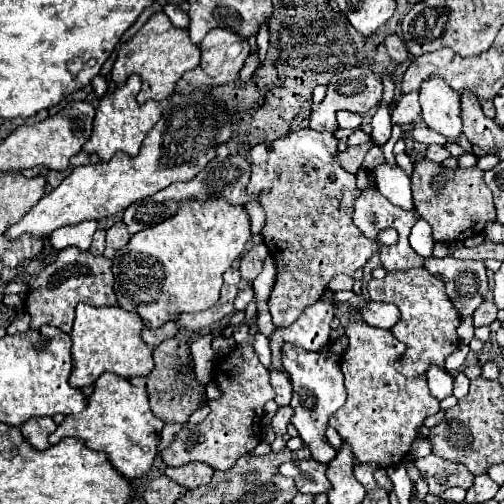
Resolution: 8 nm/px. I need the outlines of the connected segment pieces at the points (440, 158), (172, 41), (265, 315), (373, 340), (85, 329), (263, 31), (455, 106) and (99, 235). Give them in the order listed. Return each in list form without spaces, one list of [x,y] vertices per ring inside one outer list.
[[[435,144],[435,146],[429,146],[429,148],[427,148],[425,156],[427,156],[429,160],[433,160],[433,162],[441,163],[447,159],[449,152],[447,152],[443,146],[437,146],[437,144]]]
[[[157,12],[141,26],[141,30],[133,38],[129,38],[127,42],[123,42],[119,46],[117,60],[111,70],[111,80],[119,88],[125,84],[125,80],[131,74],[137,74],[137,76],[141,76],[141,82],[143,82],[137,102],[143,104],[147,100],[163,100],[173,94],[177,80],[187,70],[193,70],[199,66],[199,58],[201,58],[199,46],[191,44],[189,32],[175,28],[165,12]]]
[[[257,302],[257,318],[255,318],[255,322],[257,322],[259,332],[265,334],[265,336],[269,336],[275,330],[275,326],[271,322],[269,308],[267,308],[267,302]]]
[[[357,320],[345,328],[345,334],[349,336],[349,348],[341,356],[341,372],[345,376],[347,402],[331,416],[329,426],[351,446],[351,452],[359,462],[373,462],[383,468],[401,464],[417,438],[423,420],[441,410],[439,400],[431,396],[423,376],[409,380],[393,368],[393,362],[407,346],[389,330],[373,328],[363,320]]]
[[[79,304],[75,308],[75,322],[71,330],[71,376],[69,384],[73,388],[91,386],[103,372],[113,372],[121,378],[147,376],[153,370],[151,348],[141,340],[144,323],[139,314],[125,312],[119,306],[93,308],[89,304]]]
[[[265,23],[261,26],[257,36],[257,45],[258,45],[258,53],[259,53],[259,65],[257,69],[262,67],[262,63],[267,55],[268,47],[269,47],[269,32],[268,32],[268,24]]]
[[[429,78],[419,90],[419,102],[425,124],[447,140],[457,142],[463,126],[459,94],[441,78]]]
[[[97,230],[97,232],[93,234],[93,244],[91,244],[89,252],[101,256],[103,250],[105,250],[105,230]]]

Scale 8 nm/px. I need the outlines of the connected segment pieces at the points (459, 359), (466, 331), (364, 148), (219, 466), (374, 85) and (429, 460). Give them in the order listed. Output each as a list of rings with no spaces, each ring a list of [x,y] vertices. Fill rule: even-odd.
[[[459,345],[455,352],[451,354],[445,361],[445,369],[447,371],[453,371],[459,369],[465,362],[470,348],[468,345]]]
[[[465,318],[465,320],[461,320],[461,324],[459,324],[459,328],[457,328],[457,334],[459,334],[459,342],[461,344],[469,344],[469,340],[473,338],[473,320],[471,318]]]
[[[369,140],[367,144],[359,144],[359,146],[347,148],[345,152],[339,154],[341,166],[343,166],[347,172],[357,172],[357,170],[361,168],[361,162],[363,162],[365,154],[367,154],[371,148],[375,148],[375,142],[373,142],[373,140]]]
[[[237,346],[229,356],[217,360],[215,380],[223,390],[219,400],[209,402],[209,416],[197,426],[183,426],[175,442],[161,454],[167,466],[205,462],[213,470],[229,470],[235,462],[261,442],[261,416],[265,402],[275,398],[269,384],[269,370],[259,362],[251,346]]]
[[[349,68],[349,70],[343,70],[343,72],[335,74],[329,80],[327,96],[323,98],[323,102],[319,106],[311,108],[309,128],[317,130],[317,132],[328,131],[334,133],[339,128],[336,120],[336,113],[339,110],[349,110],[349,112],[365,114],[365,112],[369,112],[371,108],[375,108],[379,104],[381,92],[383,92],[383,84],[381,84],[379,76],[375,76],[369,68]]]
[[[433,454],[415,460],[415,466],[427,478],[429,494],[433,494],[433,496],[439,496],[443,490],[447,490],[451,486],[459,486],[459,488],[467,490],[473,484],[473,474],[465,466],[439,458],[439,456],[433,456]]]

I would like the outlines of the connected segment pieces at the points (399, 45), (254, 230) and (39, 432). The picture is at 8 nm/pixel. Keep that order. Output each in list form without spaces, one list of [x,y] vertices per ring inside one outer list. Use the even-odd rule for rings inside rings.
[[[393,34],[393,36],[387,36],[385,46],[387,46],[387,52],[389,52],[391,60],[397,62],[399,66],[405,64],[405,62],[409,60],[409,56],[407,56],[407,48],[405,48],[405,44],[401,42],[399,36],[395,36],[395,34]]]
[[[257,201],[249,202],[244,205],[250,217],[250,229],[252,234],[260,234],[265,224],[265,213]]]
[[[29,418],[29,422],[21,426],[21,432],[35,450],[45,450],[49,446],[47,436],[55,432],[55,428],[57,424],[53,422],[53,418]]]

